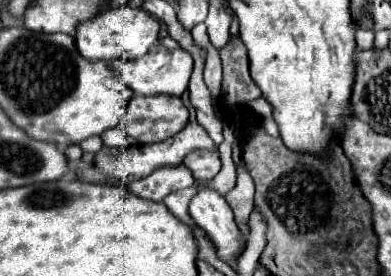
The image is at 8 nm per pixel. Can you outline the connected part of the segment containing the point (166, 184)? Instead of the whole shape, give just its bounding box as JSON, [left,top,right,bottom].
[129,164,195,202]

